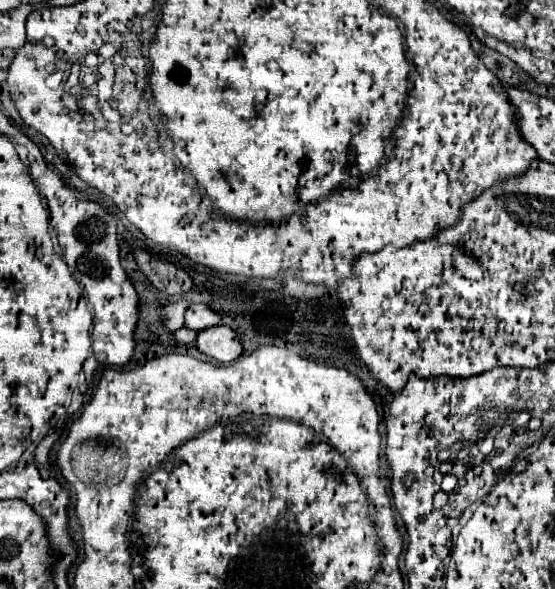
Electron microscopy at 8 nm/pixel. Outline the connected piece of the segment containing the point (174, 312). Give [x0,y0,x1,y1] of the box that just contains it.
[160,300,190,332]

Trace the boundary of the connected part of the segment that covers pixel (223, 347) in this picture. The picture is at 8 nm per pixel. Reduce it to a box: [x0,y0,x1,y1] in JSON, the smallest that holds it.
[196,326,242,364]

